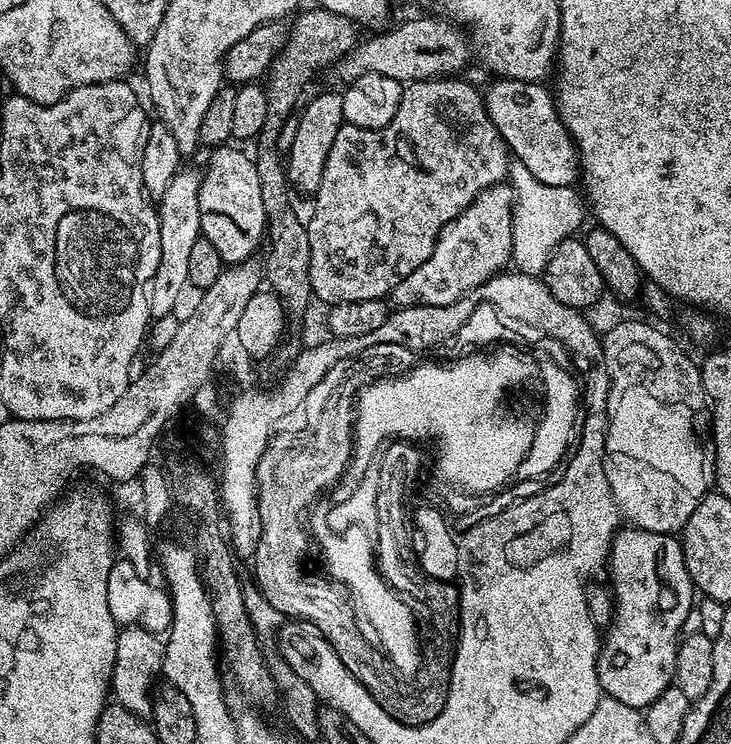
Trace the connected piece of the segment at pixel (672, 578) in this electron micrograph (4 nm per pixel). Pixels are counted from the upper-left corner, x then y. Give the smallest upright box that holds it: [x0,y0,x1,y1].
[596,526,694,708]

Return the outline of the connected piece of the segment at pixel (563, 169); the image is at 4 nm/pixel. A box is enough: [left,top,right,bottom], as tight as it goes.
[483,78,581,187]

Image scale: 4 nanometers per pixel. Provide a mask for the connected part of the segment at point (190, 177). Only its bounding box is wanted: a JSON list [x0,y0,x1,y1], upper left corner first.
[148,167,201,321]

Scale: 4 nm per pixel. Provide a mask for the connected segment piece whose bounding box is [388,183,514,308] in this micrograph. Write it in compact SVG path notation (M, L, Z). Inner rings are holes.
M502 183L483 191L458 218L452 219L443 227L438 242L435 243L434 253L418 269L394 286L394 290L389 292L389 301L399 308L452 305L458 298L485 284L490 277L499 275L509 265L512 257L513 207L514 191L511 185Z

